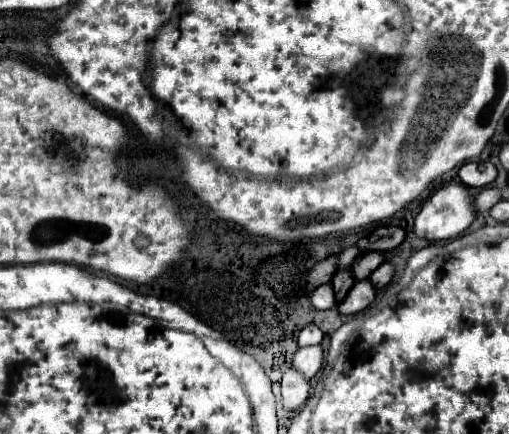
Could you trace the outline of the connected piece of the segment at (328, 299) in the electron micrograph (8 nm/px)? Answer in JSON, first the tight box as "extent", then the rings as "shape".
{"extent":[310,283,336,309],"shape":[[[326,283],[326,285],[320,285],[318,289],[314,289],[310,295],[310,301],[316,309],[334,309],[336,297],[334,297],[332,285]]]}

